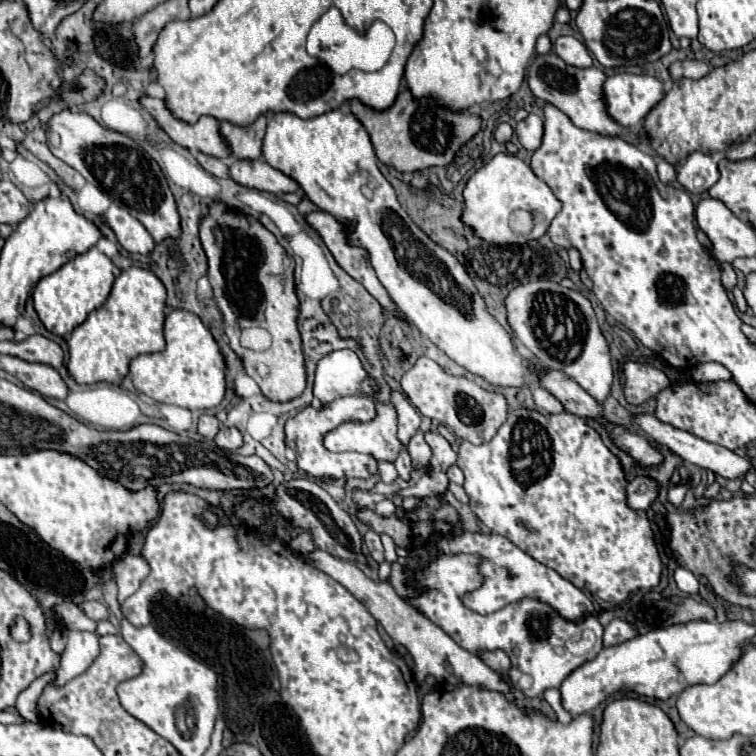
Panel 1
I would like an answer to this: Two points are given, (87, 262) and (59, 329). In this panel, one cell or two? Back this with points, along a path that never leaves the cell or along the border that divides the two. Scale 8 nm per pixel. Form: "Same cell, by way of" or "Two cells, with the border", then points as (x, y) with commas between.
Same cell, by way of (91, 276), (69, 296), (73, 318), (60, 322)

